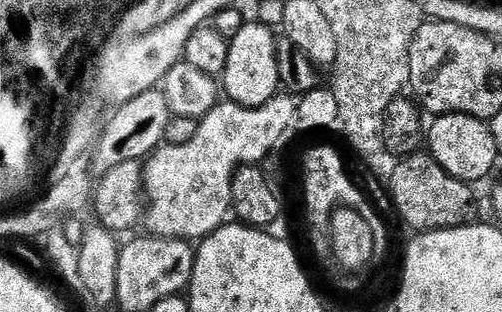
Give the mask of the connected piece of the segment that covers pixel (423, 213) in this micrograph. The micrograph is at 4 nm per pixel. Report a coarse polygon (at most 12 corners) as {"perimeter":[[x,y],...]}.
{"perimeter":[[430,153],[400,158],[389,184],[412,232],[476,222],[472,184]]}

